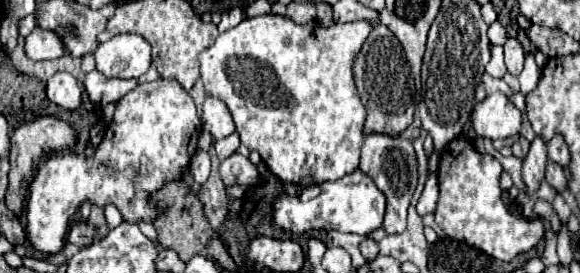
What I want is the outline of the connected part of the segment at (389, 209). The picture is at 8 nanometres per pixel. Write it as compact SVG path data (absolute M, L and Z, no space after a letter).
M368 134L366 142L362 146L362 160L360 170L368 174L376 186L386 196L386 216L384 216L384 230L388 234L402 232L406 226L406 210L410 206L412 194L418 184L418 164L416 164L416 152L412 148L412 142L404 136L388 136L388 134Z

